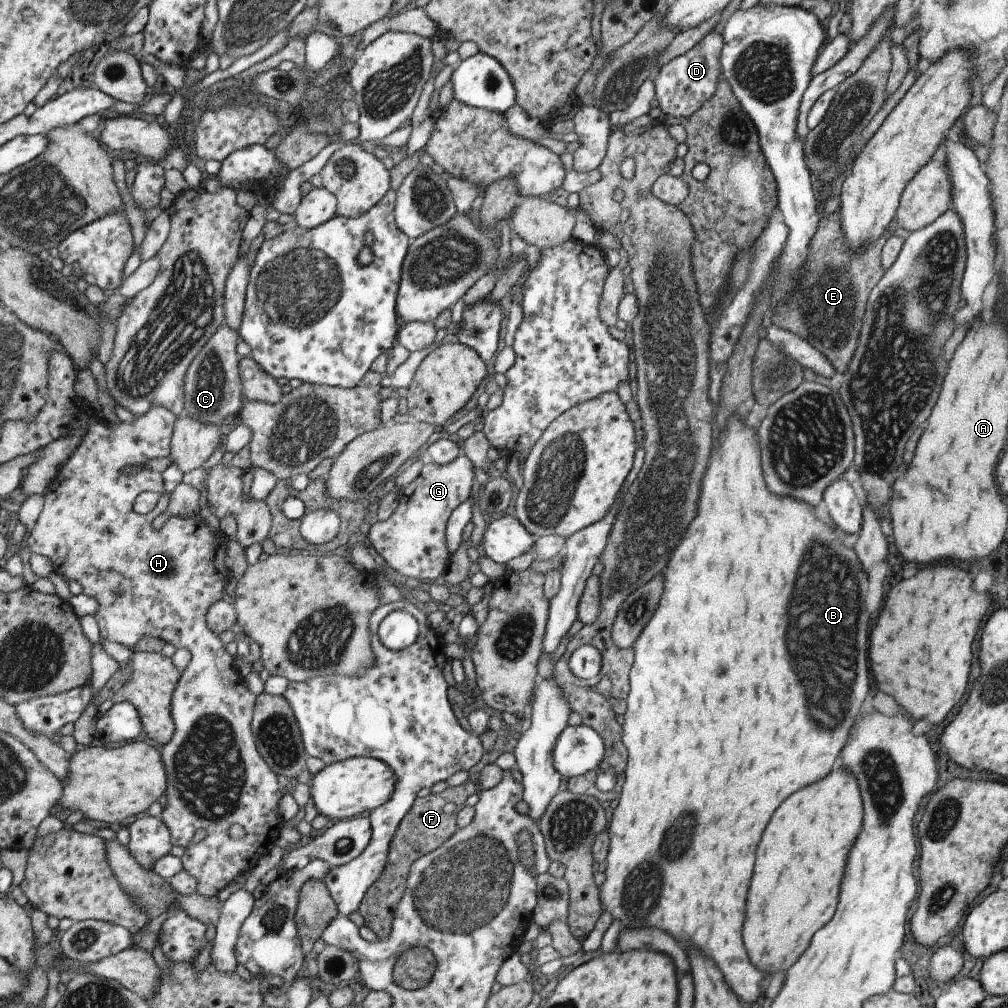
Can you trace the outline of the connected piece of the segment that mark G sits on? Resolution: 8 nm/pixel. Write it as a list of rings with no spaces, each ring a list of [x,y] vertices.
[[[462,452],[447,464],[439,464],[439,466],[426,460],[421,464],[419,474],[403,490],[398,490],[396,493],[397,506],[393,513],[386,520],[377,521],[369,526],[366,532],[369,546],[383,558],[383,562],[391,570],[420,580],[435,580],[445,572],[449,559],[445,539],[445,527],[449,514],[461,502],[467,500],[473,477],[473,464]]]

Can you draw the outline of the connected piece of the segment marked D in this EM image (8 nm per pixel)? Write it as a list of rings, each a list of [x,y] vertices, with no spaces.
[[[709,32],[691,49],[674,57],[652,75],[654,98],[663,115],[683,118],[686,122],[713,96],[721,78],[719,55],[723,48],[721,33]]]

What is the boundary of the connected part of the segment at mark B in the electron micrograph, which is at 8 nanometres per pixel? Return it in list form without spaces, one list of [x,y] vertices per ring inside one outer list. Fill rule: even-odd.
[[[733,410],[733,416],[727,418],[723,432],[719,432],[717,440],[713,442],[713,444],[717,444],[717,442],[719,442],[719,444],[717,444],[717,450],[711,454],[711,460],[709,460],[707,470],[705,470],[703,480],[701,480],[701,496],[699,496],[699,502],[697,502],[697,516],[695,516],[693,522],[689,524],[685,536],[681,538],[681,542],[679,542],[677,548],[673,550],[671,560],[669,560],[669,564],[667,564],[667,568],[665,568],[665,574],[663,574],[663,578],[665,578],[665,580],[663,580],[663,594],[661,594],[661,598],[659,598],[659,606],[657,606],[657,610],[653,612],[653,616],[651,616],[651,620],[647,622],[647,626],[645,626],[645,628],[641,630],[641,634],[637,636],[637,640],[633,642],[632,653],[634,654],[634,657],[628,672],[629,686],[627,698],[625,698],[627,710],[625,710],[623,722],[621,722],[621,742],[626,750],[626,766],[623,784],[619,791],[617,806],[613,810],[608,811],[609,819],[607,834],[609,843],[607,855],[604,860],[605,870],[603,876],[605,876],[605,878],[603,878],[603,883],[600,885],[601,888],[599,888],[598,892],[600,905],[604,910],[607,910],[607,912],[611,914],[612,919],[616,918],[619,920],[620,930],[625,930],[625,928],[639,930],[639,928],[643,928],[643,926],[655,926],[655,928],[667,932],[675,942],[685,942],[685,946],[691,946],[691,948],[699,950],[703,956],[707,956],[707,958],[711,958],[711,960],[715,962],[715,966],[717,966],[717,968],[721,970],[721,974],[723,974],[723,982],[727,984],[727,988],[729,988],[741,1002],[745,1002],[745,1004],[755,1002],[755,1000],[763,994],[763,990],[761,990],[759,984],[761,984],[761,980],[763,980],[763,976],[765,976],[765,972],[757,970],[757,968],[749,962],[745,948],[741,948],[741,924],[743,924],[743,918],[745,918],[745,894],[747,894],[747,884],[749,884],[749,876],[751,876],[751,868],[753,868],[753,850],[755,850],[755,846],[757,846],[757,842],[759,842],[759,836],[761,836],[761,830],[765,828],[765,824],[767,824],[769,816],[773,814],[773,810],[775,810],[775,808],[777,808],[791,792],[795,792],[799,786],[805,786],[805,784],[809,784],[809,782],[813,782],[813,780],[819,780],[821,776],[825,776],[825,774],[831,770],[833,762],[837,760],[841,748],[843,748],[845,742],[847,742],[847,736],[849,736],[851,726],[855,724],[855,714],[857,714],[857,710],[859,710],[859,704],[863,702],[863,698],[865,698],[865,694],[867,694],[867,672],[865,672],[867,614],[865,614],[865,610],[861,608],[861,600],[863,600],[863,596],[865,596],[865,592],[867,592],[867,580],[865,580],[865,576],[863,576],[865,572],[861,570],[861,564],[859,564],[859,560],[857,560],[857,556],[855,556],[855,552],[853,552],[854,538],[839,530],[833,522],[826,524],[816,518],[814,515],[815,506],[809,506],[809,504],[799,502],[799,500],[797,500],[797,502],[795,502],[795,500],[781,500],[781,498],[777,498],[777,496],[773,496],[773,494],[769,494],[769,492],[765,490],[763,480],[761,480],[759,456],[757,456],[757,442],[759,442],[759,436],[757,436],[757,440],[755,440],[755,434],[757,434],[757,432],[753,432],[751,428],[746,426],[744,420],[739,420],[739,418],[737,418],[737,412]],[[791,616],[799,616],[797,644],[799,644],[799,650],[803,648],[803,650],[801,650],[803,658],[791,658]],[[781,728],[791,728],[791,730],[787,730],[785,736],[781,738]],[[683,842],[685,842],[685,848],[675,850],[675,844],[683,844]]]

